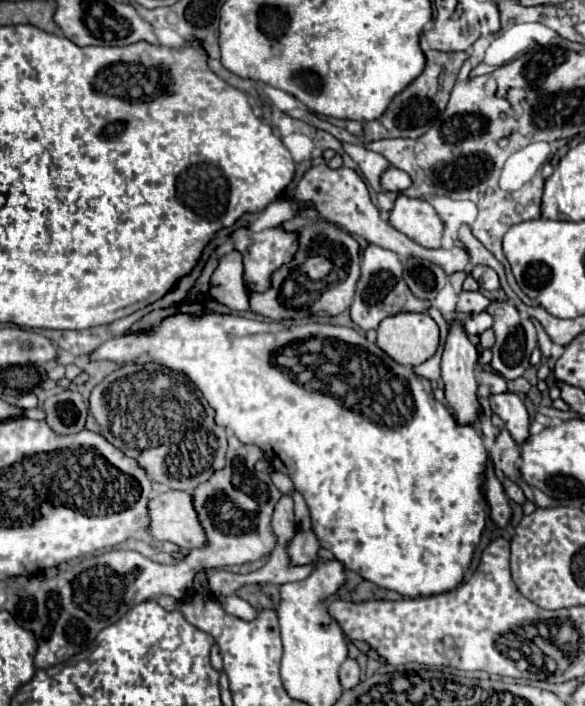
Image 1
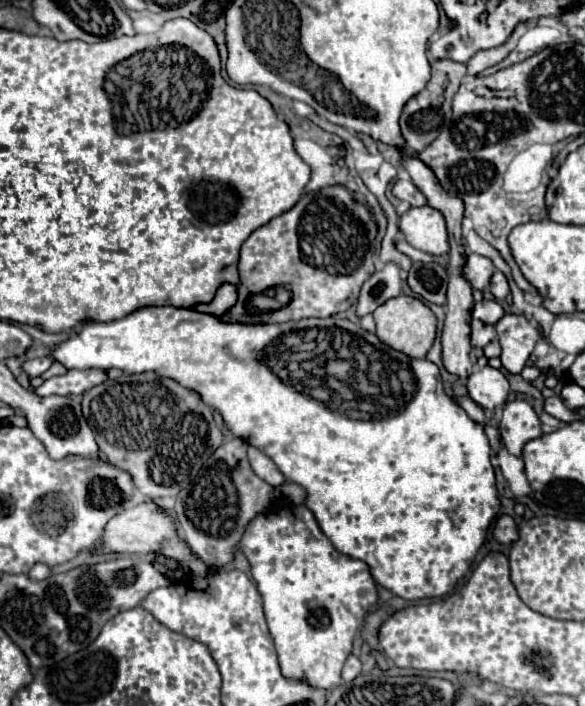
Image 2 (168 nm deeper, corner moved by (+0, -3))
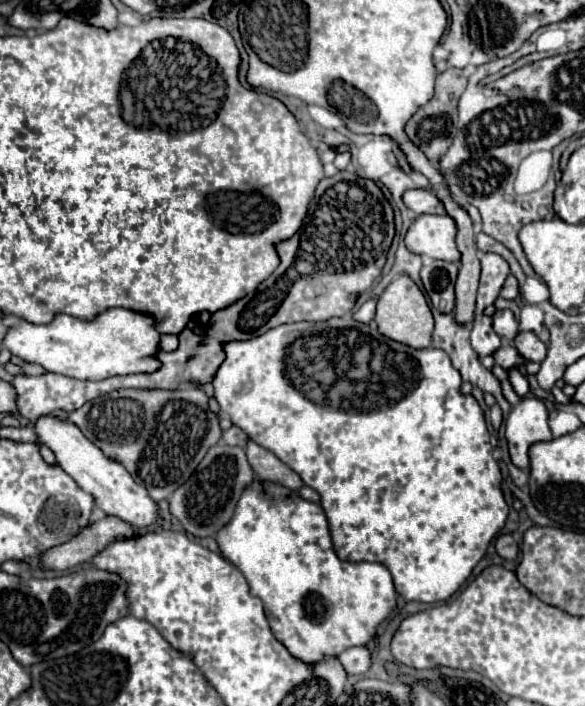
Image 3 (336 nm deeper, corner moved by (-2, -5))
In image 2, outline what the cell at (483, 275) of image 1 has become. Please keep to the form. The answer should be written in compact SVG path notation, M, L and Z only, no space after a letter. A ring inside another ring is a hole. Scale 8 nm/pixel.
M500 271L494 273L494 279L490 281L490 291L492 291L492 295L494 295L498 301L502 301L502 299L510 293L510 287L508 287L508 281L506 281L504 273L500 273Z

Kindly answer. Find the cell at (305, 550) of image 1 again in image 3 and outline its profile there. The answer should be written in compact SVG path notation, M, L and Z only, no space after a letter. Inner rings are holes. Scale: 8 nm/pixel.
M254 479L252 487L242 493L230 525L218 533L216 541L222 555L244 573L250 593L262 599L264 615L268 617L274 637L288 653L292 653L292 657L306 665L316 665L324 661L324 657L336 657L344 649L366 645L376 635L378 625L396 607L390 571L382 563L340 561L330 541L324 509L282 485Z

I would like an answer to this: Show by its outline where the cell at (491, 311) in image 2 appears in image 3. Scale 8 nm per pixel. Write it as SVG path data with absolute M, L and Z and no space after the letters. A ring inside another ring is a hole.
M508 309L496 311L492 315L492 327L496 329L496 333L500 337L506 337L506 339L514 339L514 335L518 333L518 323L516 323L512 311L508 311Z

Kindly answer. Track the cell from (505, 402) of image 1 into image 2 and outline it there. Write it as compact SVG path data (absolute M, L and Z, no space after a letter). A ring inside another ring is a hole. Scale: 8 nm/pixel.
M522 399L506 403L502 411L502 421L500 421L500 435L502 435L504 447L512 455L522 457L524 443L542 435L540 419L532 409L532 405Z

